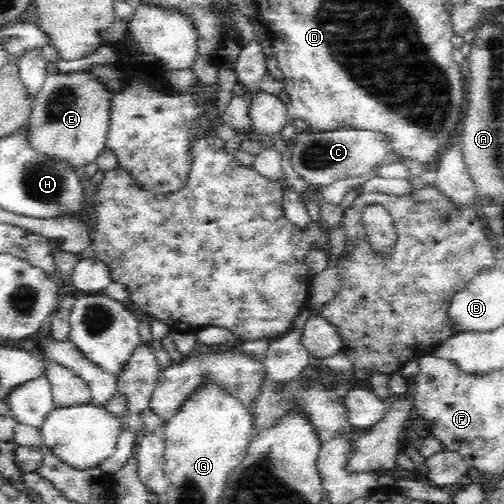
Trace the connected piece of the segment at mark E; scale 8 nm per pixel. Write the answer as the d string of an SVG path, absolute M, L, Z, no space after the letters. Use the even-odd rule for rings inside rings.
M53 71L46 79L45 86L33 101L25 139L31 148L41 154L45 160L61 162L65 166L71 166L74 170L82 172L82 168L88 164L96 163L100 153L106 149L112 94L97 79L94 79L90 72L62 75Z

